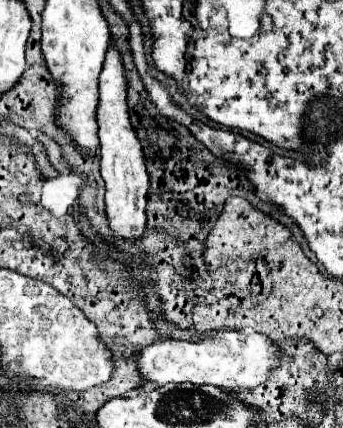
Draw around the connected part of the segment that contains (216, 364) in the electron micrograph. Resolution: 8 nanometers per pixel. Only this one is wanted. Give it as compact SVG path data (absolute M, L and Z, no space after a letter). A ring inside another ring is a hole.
M222 330L200 340L164 340L150 344L142 348L142 354L138 356L138 370L152 386L162 386L168 382L190 382L198 386L212 384L226 390L246 390L268 382L282 358L284 350L280 344L272 342L266 334Z

